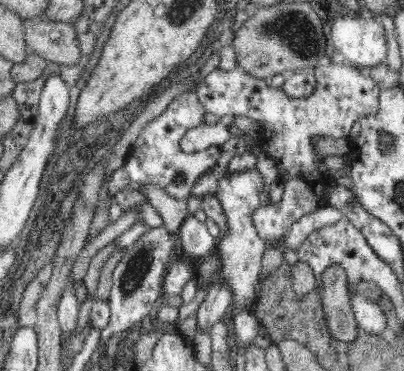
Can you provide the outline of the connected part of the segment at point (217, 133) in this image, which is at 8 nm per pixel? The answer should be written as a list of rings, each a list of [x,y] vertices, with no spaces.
[[[206,122],[187,130],[180,141],[181,149],[188,153],[200,152],[210,146],[221,146],[231,137],[229,127],[218,122],[207,124]]]

